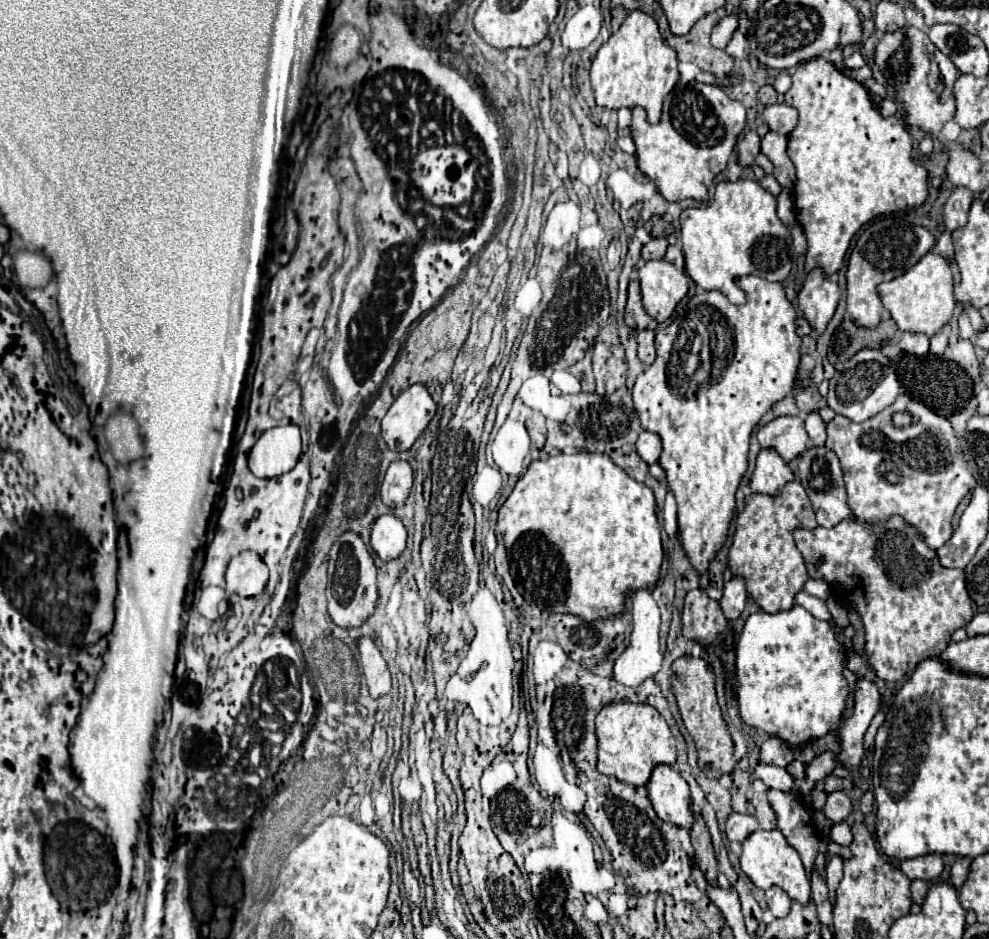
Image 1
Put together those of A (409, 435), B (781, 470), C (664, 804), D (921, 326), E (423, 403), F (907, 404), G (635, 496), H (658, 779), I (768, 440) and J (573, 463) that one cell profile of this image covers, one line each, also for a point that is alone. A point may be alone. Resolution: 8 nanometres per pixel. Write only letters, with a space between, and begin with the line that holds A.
A E
B
C H
D
F
G J
I

